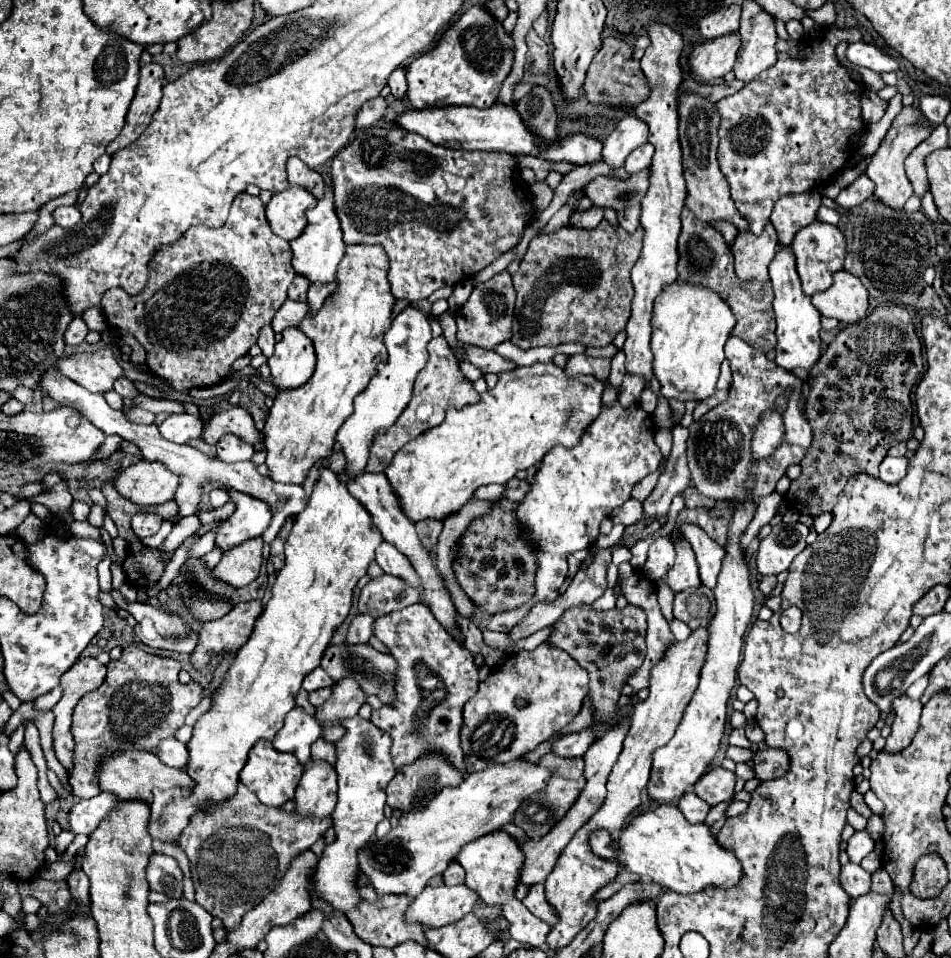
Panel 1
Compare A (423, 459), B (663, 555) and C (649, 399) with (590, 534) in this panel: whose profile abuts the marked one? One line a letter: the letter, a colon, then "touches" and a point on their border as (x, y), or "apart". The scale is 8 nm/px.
A: touches (580, 437)
B: apart
C: touches (644, 408)

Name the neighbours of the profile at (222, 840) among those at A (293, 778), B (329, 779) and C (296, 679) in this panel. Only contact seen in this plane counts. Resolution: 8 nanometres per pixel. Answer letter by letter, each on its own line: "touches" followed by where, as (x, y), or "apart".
A: touches (257, 796)
B: touches (310, 817)
C: touches (207, 809)

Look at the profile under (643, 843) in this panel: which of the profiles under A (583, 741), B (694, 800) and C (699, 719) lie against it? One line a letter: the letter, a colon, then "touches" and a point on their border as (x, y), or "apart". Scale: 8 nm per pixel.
A: apart
B: touches (687, 818)
C: touches (667, 805)

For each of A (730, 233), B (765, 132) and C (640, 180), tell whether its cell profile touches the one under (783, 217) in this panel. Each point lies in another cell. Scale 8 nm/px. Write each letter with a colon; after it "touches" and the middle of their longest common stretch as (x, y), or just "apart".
A: apart
B: touches (788, 194)
C: apart

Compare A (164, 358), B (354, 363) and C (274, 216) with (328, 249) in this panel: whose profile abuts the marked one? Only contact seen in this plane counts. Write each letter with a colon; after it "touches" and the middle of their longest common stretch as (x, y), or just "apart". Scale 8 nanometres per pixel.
A: touches (292, 258)
B: touches (340, 262)
C: touches (305, 222)

